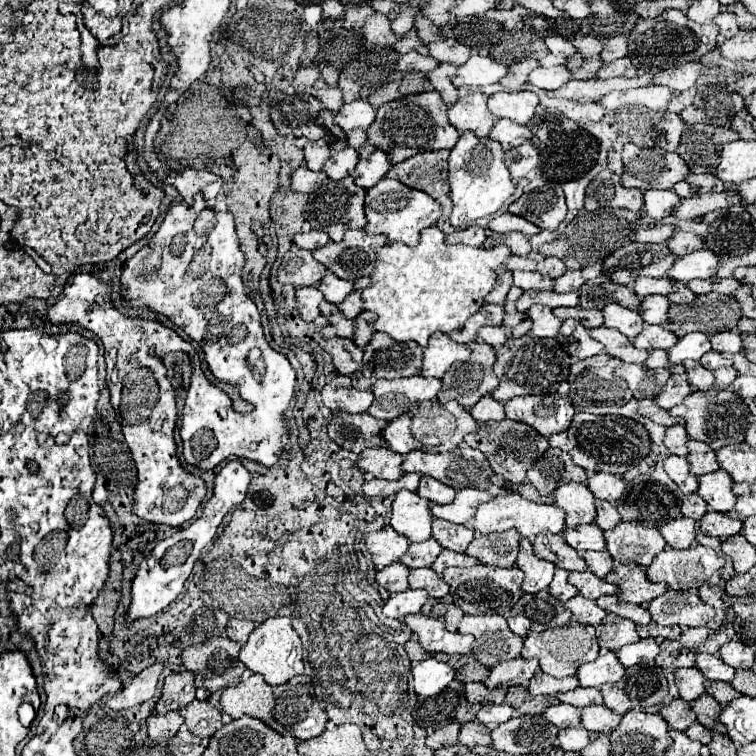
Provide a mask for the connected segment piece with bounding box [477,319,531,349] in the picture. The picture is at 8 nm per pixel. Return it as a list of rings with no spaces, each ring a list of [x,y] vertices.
[[[525,319],[525,321],[521,321],[517,327],[481,327],[479,331],[477,331],[477,339],[479,341],[483,341],[483,343],[487,343],[487,345],[491,345],[493,349],[497,349],[497,347],[501,347],[503,345],[503,341],[507,341],[509,337],[521,337],[521,335],[527,335],[527,331],[529,331],[529,327],[531,327],[531,323]]]

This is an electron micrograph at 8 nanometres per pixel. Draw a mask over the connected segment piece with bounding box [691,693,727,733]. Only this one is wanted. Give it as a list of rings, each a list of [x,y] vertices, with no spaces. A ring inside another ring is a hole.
[[[707,693],[701,695],[701,697],[697,697],[697,699],[691,703],[691,709],[693,709],[693,713],[697,715],[697,721],[699,721],[703,727],[707,727],[707,729],[711,729],[711,731],[727,733],[725,727],[719,723],[721,705],[719,705],[713,697],[709,697]]]

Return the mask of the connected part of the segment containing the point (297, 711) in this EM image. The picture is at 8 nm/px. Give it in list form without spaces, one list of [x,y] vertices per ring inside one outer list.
[[[251,675],[247,681],[239,681],[235,687],[223,689],[221,709],[231,715],[231,719],[239,719],[241,715],[249,715],[261,719],[279,735],[293,735],[299,741],[317,737],[325,731],[327,713],[319,707],[313,691],[313,683],[307,675],[299,675],[289,679],[285,685],[267,685],[261,675]]]

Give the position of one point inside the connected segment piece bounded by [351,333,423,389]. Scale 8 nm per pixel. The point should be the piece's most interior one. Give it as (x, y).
(387, 359)

